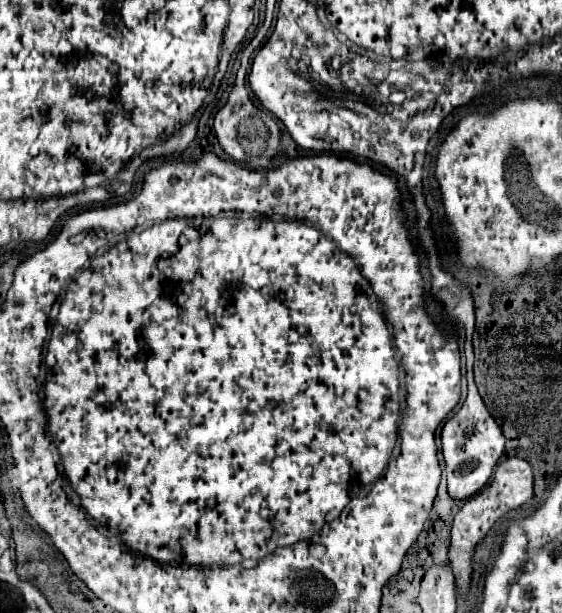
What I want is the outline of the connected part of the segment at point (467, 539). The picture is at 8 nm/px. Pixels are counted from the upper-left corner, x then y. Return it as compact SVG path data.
M511 457L511 459L503 459L495 467L491 481L485 485L485 489L481 489L481 493L477 493L475 497L465 501L465 505L455 515L453 529L451 529L451 545L449 545L449 567L455 575L457 593L461 593L461 595L469 593L471 575L473 575L471 557L473 557L475 545L481 539L485 539L485 535L491 531L491 527L501 517L505 517L509 511L515 511L519 505L523 505L531 497L533 497L533 469L525 459Z

